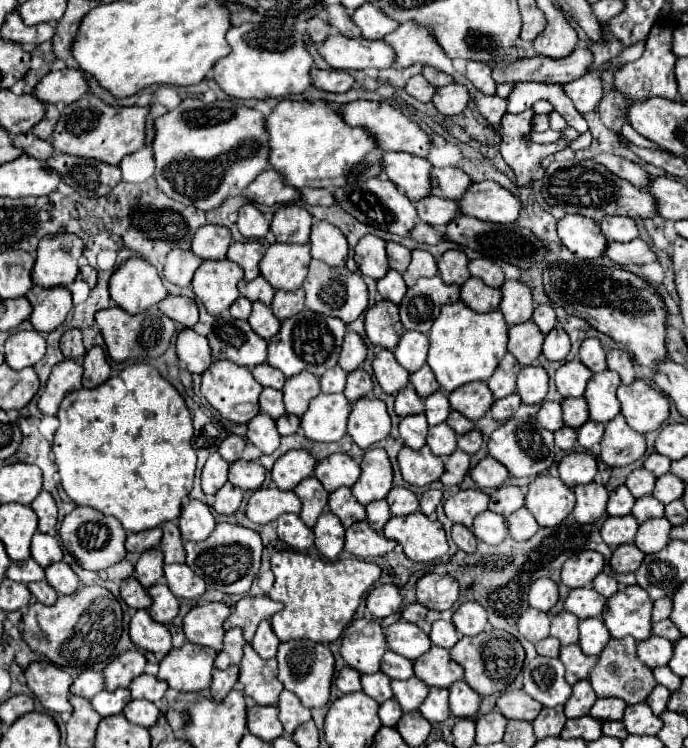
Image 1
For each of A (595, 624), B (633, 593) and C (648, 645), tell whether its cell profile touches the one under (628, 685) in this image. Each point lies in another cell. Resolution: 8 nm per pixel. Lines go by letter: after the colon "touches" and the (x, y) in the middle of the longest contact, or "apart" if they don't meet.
A: touches (604, 646)
B: touches (625, 635)
C: touches (639, 657)

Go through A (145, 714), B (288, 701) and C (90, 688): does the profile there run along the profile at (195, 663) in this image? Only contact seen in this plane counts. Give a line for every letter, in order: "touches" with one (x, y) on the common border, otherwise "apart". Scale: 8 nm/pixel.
A: apart
B: apart
C: apart

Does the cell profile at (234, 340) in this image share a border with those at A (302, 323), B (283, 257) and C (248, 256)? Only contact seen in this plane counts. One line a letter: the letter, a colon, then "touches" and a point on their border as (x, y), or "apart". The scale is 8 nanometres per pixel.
A: touches (267, 351)
B: apart
C: apart

